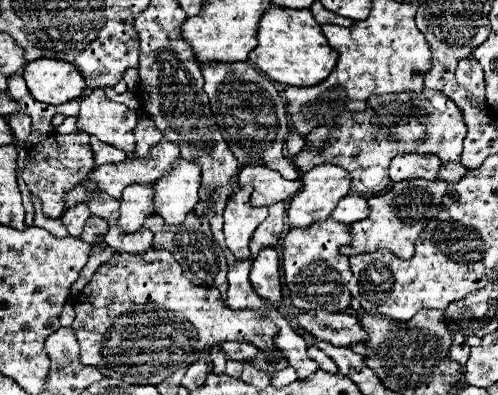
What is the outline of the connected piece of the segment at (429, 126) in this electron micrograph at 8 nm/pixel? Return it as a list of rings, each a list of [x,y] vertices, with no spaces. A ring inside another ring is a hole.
[[[400,92],[376,96],[376,102],[366,102],[366,110],[362,112],[346,112],[332,126],[318,126],[312,132],[312,150],[320,158],[320,162],[310,162],[310,136],[308,146],[304,150],[304,162],[300,164],[298,154],[298,170],[310,172],[316,164],[334,164],[352,174],[350,190],[358,194],[374,194],[388,188],[388,164],[394,156],[402,152],[432,152],[442,162],[458,162],[462,154],[462,140],[466,136],[466,124],[462,118],[462,110],[442,92]]]

